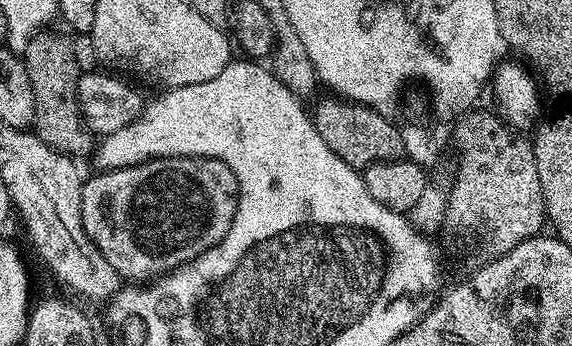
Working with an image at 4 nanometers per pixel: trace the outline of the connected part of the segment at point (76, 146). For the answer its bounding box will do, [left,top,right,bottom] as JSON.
[24,30,96,158]

